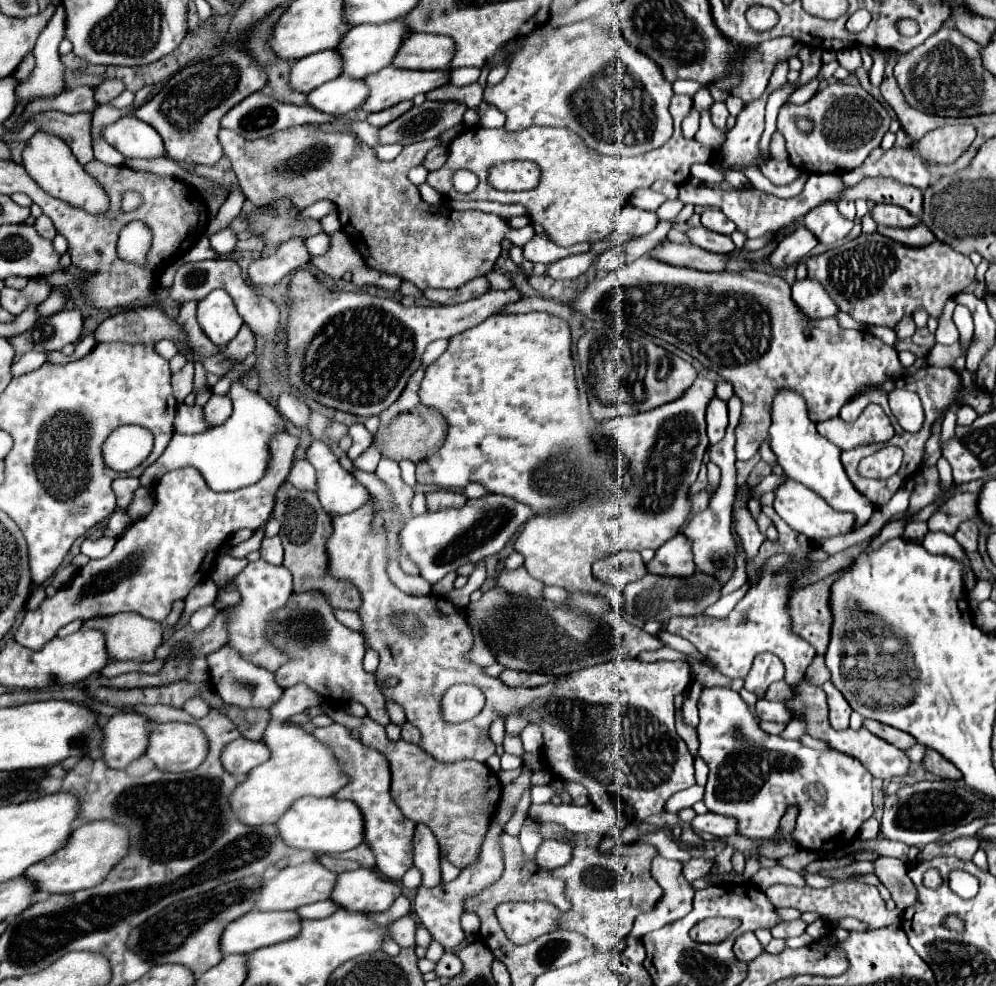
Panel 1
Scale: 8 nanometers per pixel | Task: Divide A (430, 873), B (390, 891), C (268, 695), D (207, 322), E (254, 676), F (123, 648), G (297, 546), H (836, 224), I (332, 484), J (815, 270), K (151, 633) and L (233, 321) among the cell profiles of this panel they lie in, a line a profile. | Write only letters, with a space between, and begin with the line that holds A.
A
B
C E
D L
F K
G
H
I
J

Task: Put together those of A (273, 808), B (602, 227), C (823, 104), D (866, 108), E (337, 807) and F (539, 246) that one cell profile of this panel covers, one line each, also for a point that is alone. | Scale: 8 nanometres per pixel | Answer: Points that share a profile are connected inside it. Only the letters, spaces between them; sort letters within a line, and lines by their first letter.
A
B
C D
E
F

